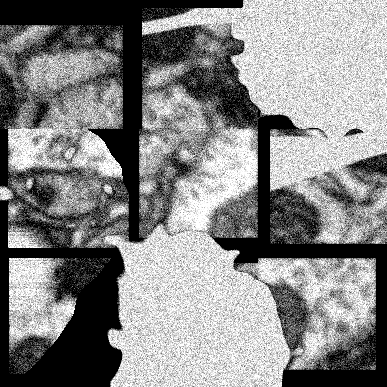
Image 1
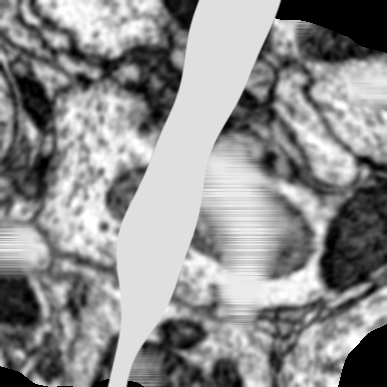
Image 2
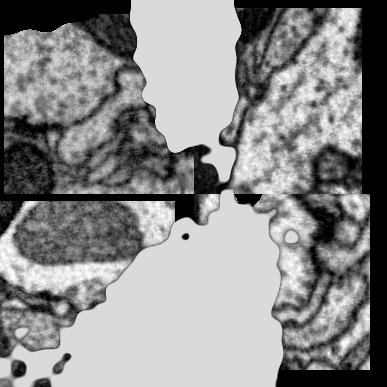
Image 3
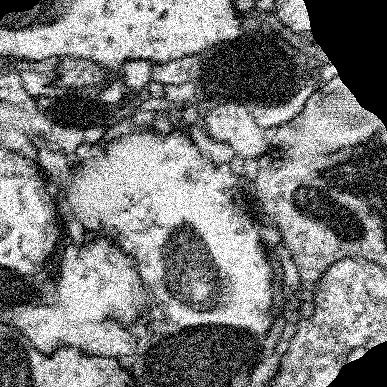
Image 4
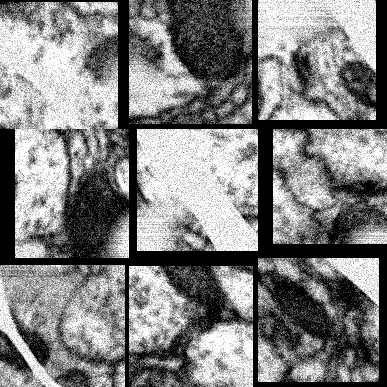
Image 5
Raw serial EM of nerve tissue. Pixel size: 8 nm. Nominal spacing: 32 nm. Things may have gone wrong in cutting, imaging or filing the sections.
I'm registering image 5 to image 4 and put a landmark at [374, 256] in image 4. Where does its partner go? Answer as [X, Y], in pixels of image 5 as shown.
[72, 356]

